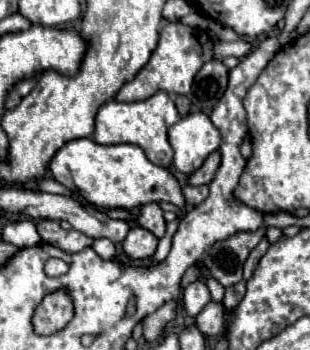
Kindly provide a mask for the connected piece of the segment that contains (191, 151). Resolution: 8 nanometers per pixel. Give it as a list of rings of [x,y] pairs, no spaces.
[[[202,112],[184,116],[168,130],[168,140],[174,148],[174,166],[182,174],[196,172],[208,154],[220,148],[220,132]]]

